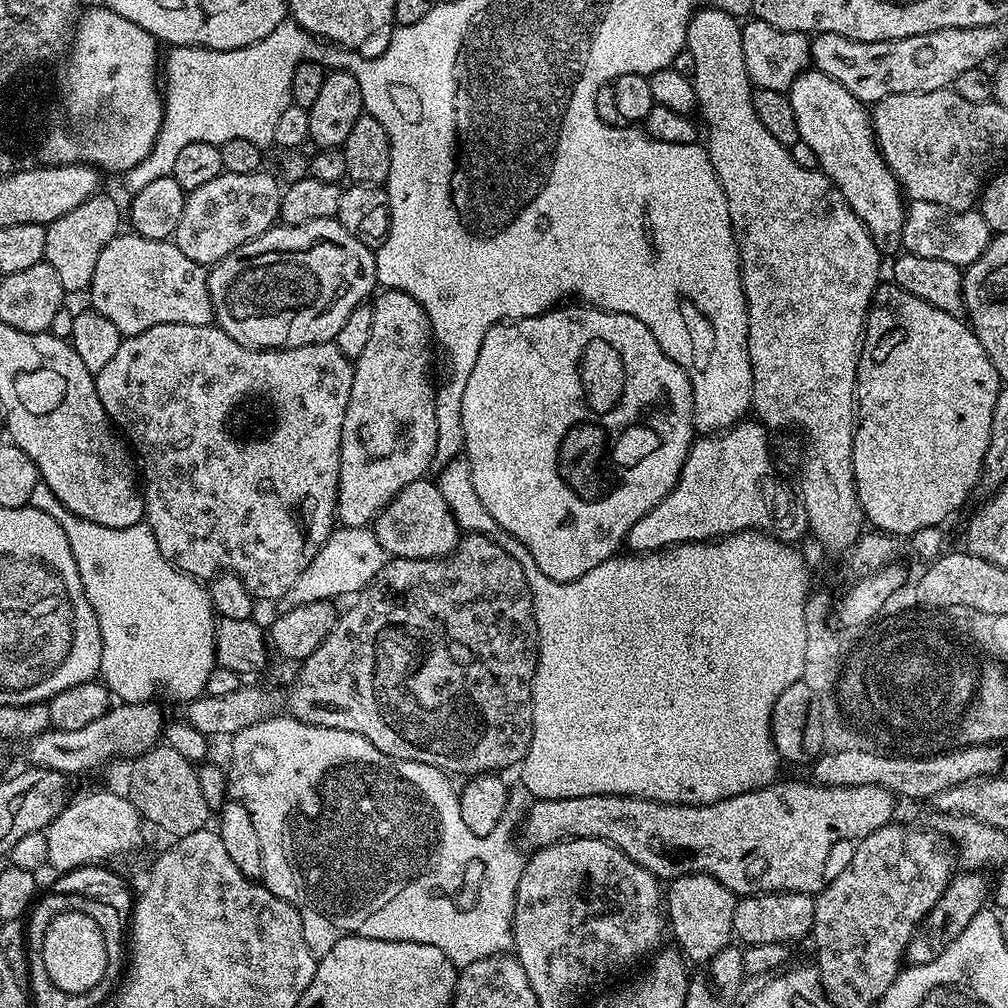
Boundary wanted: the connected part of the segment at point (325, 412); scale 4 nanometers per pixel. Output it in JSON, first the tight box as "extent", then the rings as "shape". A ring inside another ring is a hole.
{"extent":[94,324,353,602],"shape":[[[163,324],[150,326],[150,330],[142,330],[142,334],[137,336],[123,337],[114,358],[110,358],[110,362],[95,373],[94,379],[98,398],[109,420],[126,437],[142,465],[144,520],[154,534],[154,542],[158,542],[158,550],[162,550],[162,558],[166,558],[180,572],[194,576],[201,582],[211,581],[220,573],[235,574],[257,601],[276,602],[290,591],[294,582],[298,582],[302,570],[310,566],[320,547],[334,531],[334,521],[337,519],[336,491],[340,485],[342,422],[350,402],[353,367],[353,361],[347,360],[342,350],[338,350],[332,342],[283,350],[247,348],[234,342],[230,334],[212,324]]]}

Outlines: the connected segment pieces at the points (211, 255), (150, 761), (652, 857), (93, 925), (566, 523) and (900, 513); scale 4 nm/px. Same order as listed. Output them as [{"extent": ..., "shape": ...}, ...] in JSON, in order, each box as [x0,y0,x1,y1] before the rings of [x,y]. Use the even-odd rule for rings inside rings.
[{"extent":[174,170,281,266],"shape":[[[261,170],[250,174],[223,172],[218,178],[187,193],[182,222],[178,222],[174,243],[194,262],[205,266],[217,264],[226,254],[258,238],[277,223],[280,215],[281,185]]]},{"extent":[126,746,209,838],"shape":[[[157,746],[131,761],[126,796],[137,808],[141,817],[154,827],[169,832],[172,838],[194,834],[209,823],[208,799],[202,794],[193,761],[182,758],[178,750]]]},{"extent":[518,780,897,897],"shape":[[[784,780],[767,784],[764,788],[756,788],[752,792],[743,792],[737,796],[731,796],[725,800],[719,800],[713,804],[659,804],[656,800],[643,800],[637,796],[583,796],[582,798],[558,798],[557,800],[536,800],[529,803],[528,811],[525,812],[522,823],[518,828],[518,836],[521,841],[525,840],[529,844],[529,849],[549,848],[551,844],[560,844],[563,840],[607,840],[618,850],[622,850],[634,862],[638,862],[650,874],[654,874],[661,882],[671,882],[680,876],[689,876],[695,872],[704,872],[707,876],[714,877],[726,890],[735,892],[737,897],[758,896],[766,892],[806,892],[809,894],[819,894],[823,890],[828,872],[828,859],[832,856],[832,847],[840,844],[843,840],[859,841],[865,836],[869,836],[874,830],[884,828],[893,823],[896,812],[897,797],[888,789],[877,784],[863,784],[853,788],[843,786],[829,786],[817,784],[804,780]]]},{"extent":[40,912,106,994],"shape":[[[60,912],[46,926],[46,934],[42,938],[40,957],[48,980],[58,986],[58,990],[66,990],[70,994],[82,994],[98,982],[106,974],[106,942],[102,938],[102,930],[94,918],[85,912]]]},{"extent":[459,306,694,582],"shape":[[[557,306],[540,316],[527,316],[525,320],[513,320],[503,324],[495,324],[488,329],[486,338],[482,338],[482,346],[478,350],[478,358],[474,362],[474,370],[470,370],[470,378],[466,378],[466,394],[462,394],[462,422],[459,431],[464,432],[464,448],[468,464],[472,469],[472,480],[475,493],[486,510],[502,530],[511,534],[530,550],[531,557],[538,564],[538,570],[546,574],[546,578],[554,578],[558,582],[570,582],[574,578],[582,578],[594,566],[611,560],[625,547],[628,532],[662,498],[672,492],[672,488],[680,480],[680,471],[688,457],[688,450],[694,439],[692,423],[692,387],[688,375],[658,346],[654,334],[638,322],[630,314],[621,312],[604,312],[600,308],[579,306],[580,308],[564,308]]]},{"extent":[852,282,1002,538],"shape":[[[881,282],[876,285],[872,305],[868,307],[868,319],[864,322],[860,358],[856,361],[854,404],[858,409],[858,419],[856,437],[852,443],[852,465],[858,502],[864,511],[865,521],[873,529],[897,538],[910,538],[918,530],[943,525],[947,516],[954,515],[963,506],[972,490],[974,492],[977,489],[980,471],[984,468],[986,446],[990,442],[990,422],[994,418],[994,402],[998,402],[1002,387],[1000,375],[993,366],[992,359],[986,354],[982,342],[978,342],[976,333],[960,316],[951,316],[946,314],[946,310],[938,310],[938,306],[930,306],[930,302],[922,302],[922,298],[914,298],[914,294],[902,290],[894,282]]]}]

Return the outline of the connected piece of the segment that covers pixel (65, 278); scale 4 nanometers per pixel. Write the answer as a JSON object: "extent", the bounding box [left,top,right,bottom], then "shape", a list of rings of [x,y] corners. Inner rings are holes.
{"extent":[44,195,122,293],"shape":[[[104,195],[86,198],[82,206],[74,206],[70,214],[62,214],[62,218],[46,227],[44,260],[54,266],[54,274],[58,274],[58,282],[62,282],[65,293],[87,293],[91,289],[94,266],[98,266],[98,254],[102,254],[102,250],[106,250],[106,246],[121,231],[122,208],[116,205],[114,197]]]}

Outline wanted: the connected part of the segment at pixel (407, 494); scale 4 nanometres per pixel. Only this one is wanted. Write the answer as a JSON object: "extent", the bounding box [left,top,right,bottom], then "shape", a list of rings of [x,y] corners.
{"extent":[374,478,462,560],"shape":[[[428,478],[410,482],[398,495],[380,510],[374,521],[376,541],[384,547],[389,557],[405,560],[438,560],[449,556],[462,539],[462,529],[446,504],[439,486]]]}

